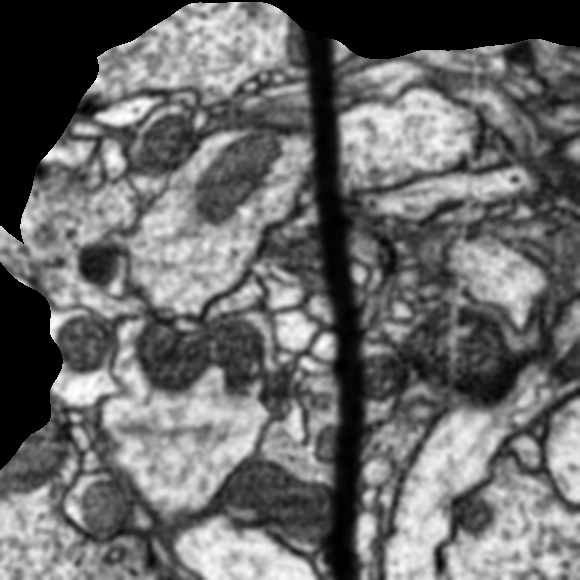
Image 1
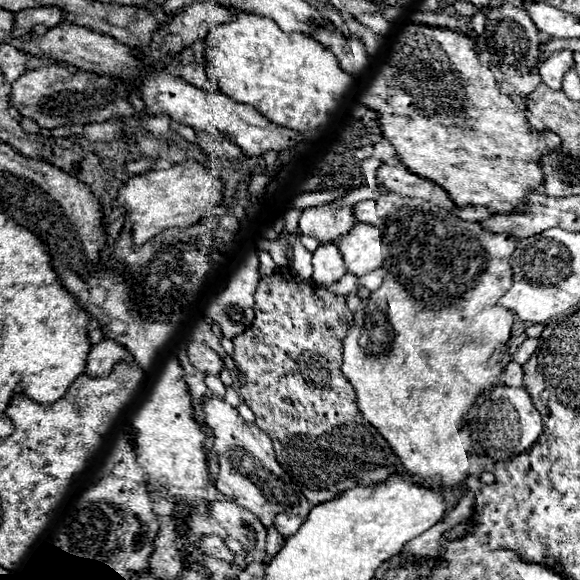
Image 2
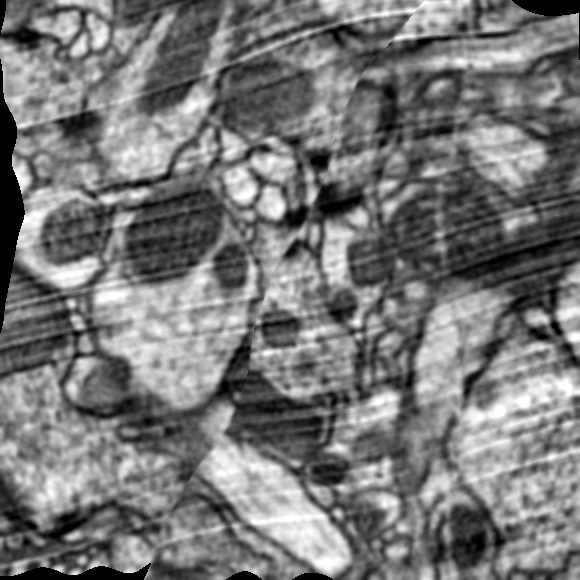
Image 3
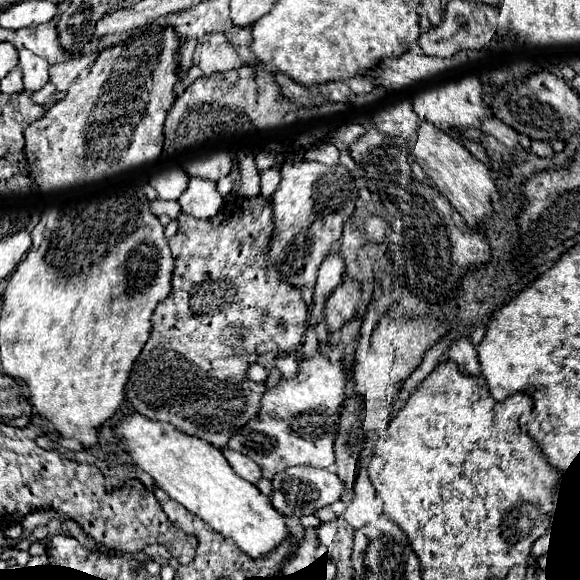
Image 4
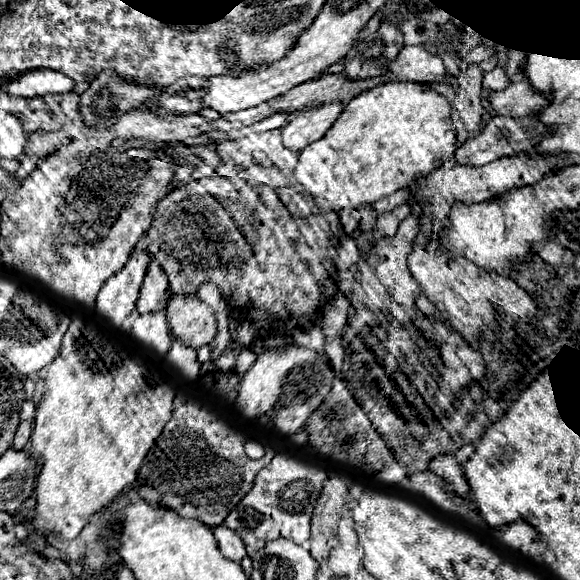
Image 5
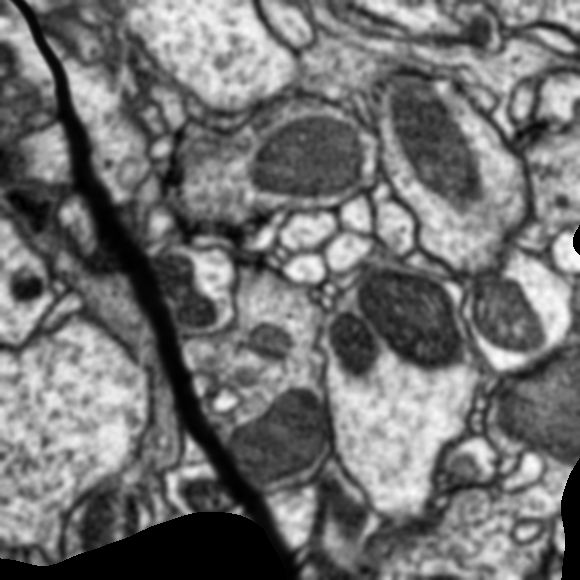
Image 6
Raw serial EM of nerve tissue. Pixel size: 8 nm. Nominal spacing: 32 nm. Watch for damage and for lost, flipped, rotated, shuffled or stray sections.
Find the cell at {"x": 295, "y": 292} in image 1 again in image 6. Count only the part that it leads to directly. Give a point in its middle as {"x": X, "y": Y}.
{"x": 357, "y": 215}

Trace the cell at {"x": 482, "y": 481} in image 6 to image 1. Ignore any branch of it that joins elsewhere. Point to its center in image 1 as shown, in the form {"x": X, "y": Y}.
{"x": 95, "y": 505}

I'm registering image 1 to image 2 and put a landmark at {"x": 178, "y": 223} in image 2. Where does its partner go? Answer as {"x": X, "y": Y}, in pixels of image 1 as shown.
{"x": 489, "y": 299}

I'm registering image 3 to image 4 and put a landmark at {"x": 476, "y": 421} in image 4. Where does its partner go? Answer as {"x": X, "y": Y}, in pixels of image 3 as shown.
{"x": 566, "y": 390}

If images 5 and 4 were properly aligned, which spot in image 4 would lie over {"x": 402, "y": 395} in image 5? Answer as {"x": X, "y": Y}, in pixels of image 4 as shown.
{"x": 415, "y": 275}

